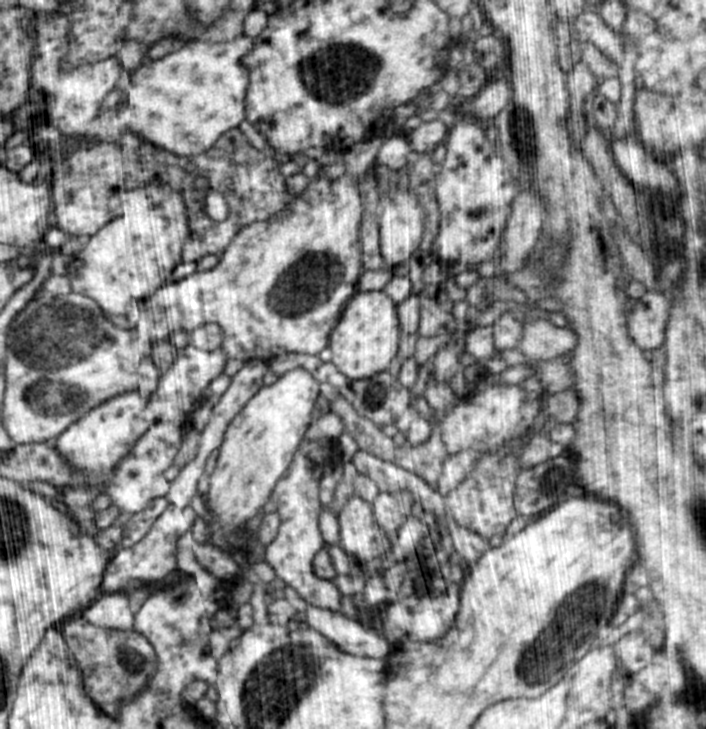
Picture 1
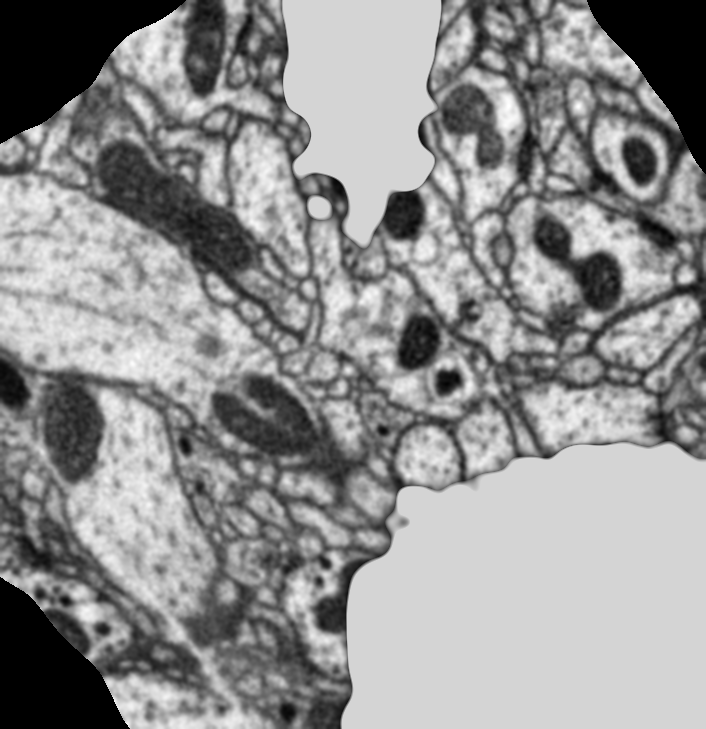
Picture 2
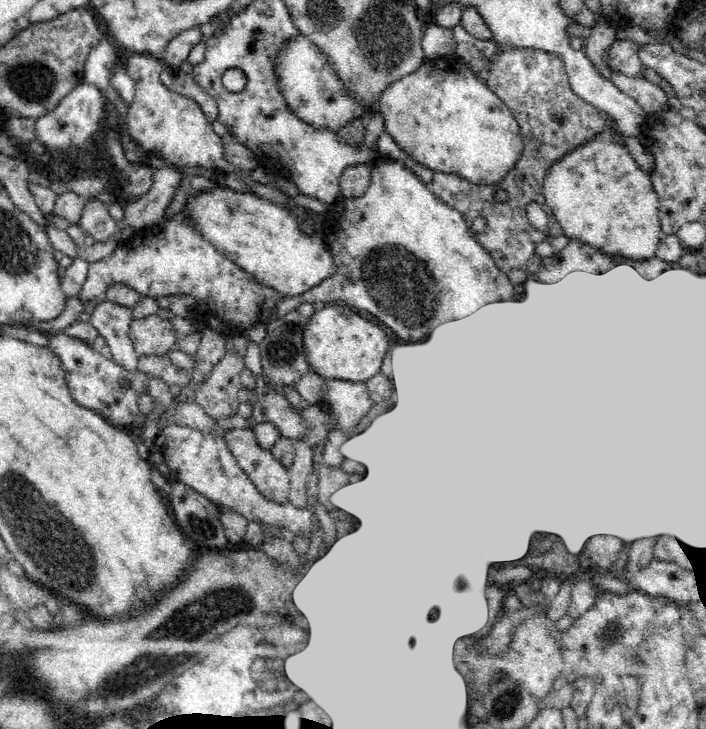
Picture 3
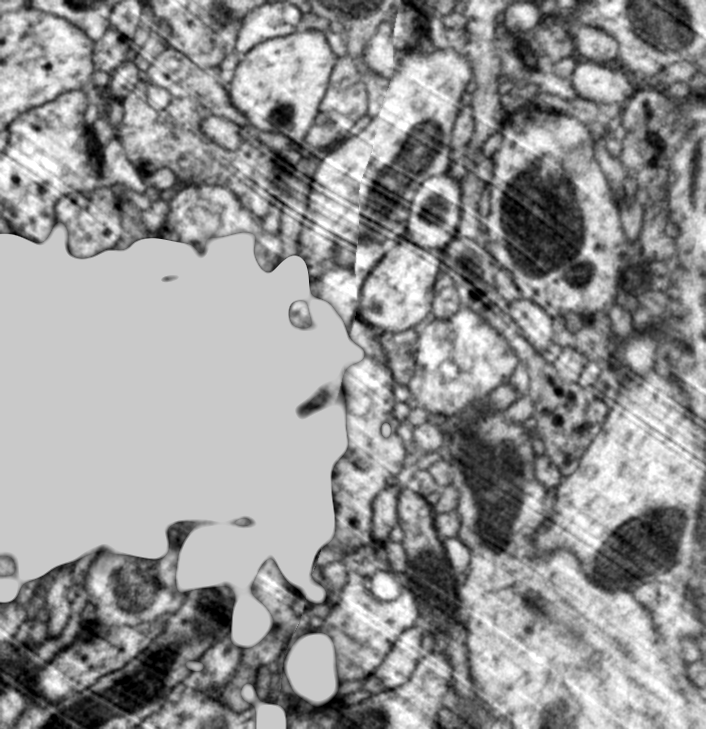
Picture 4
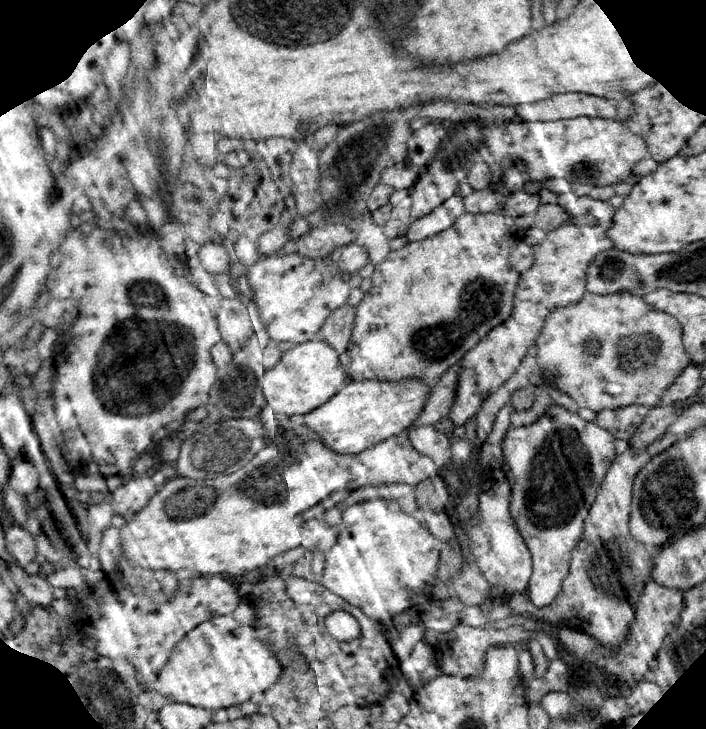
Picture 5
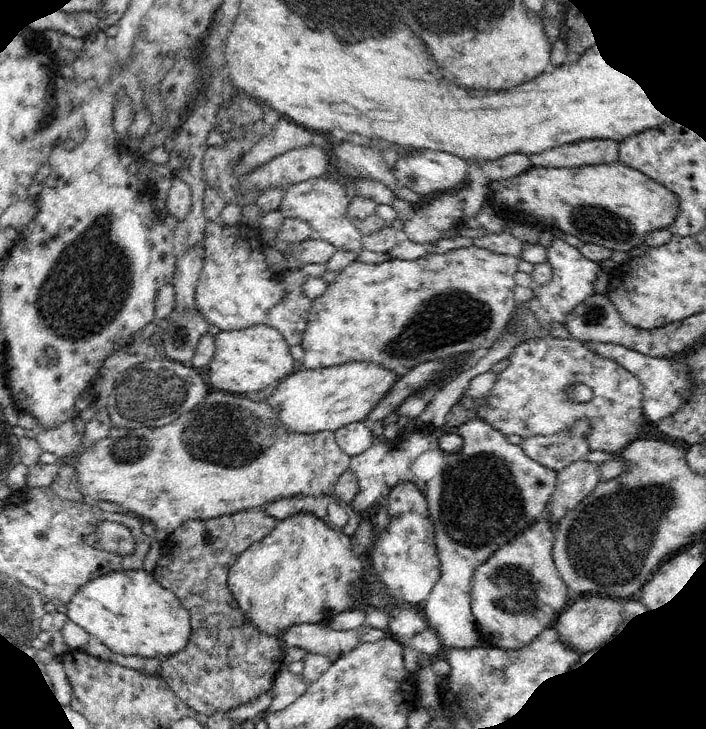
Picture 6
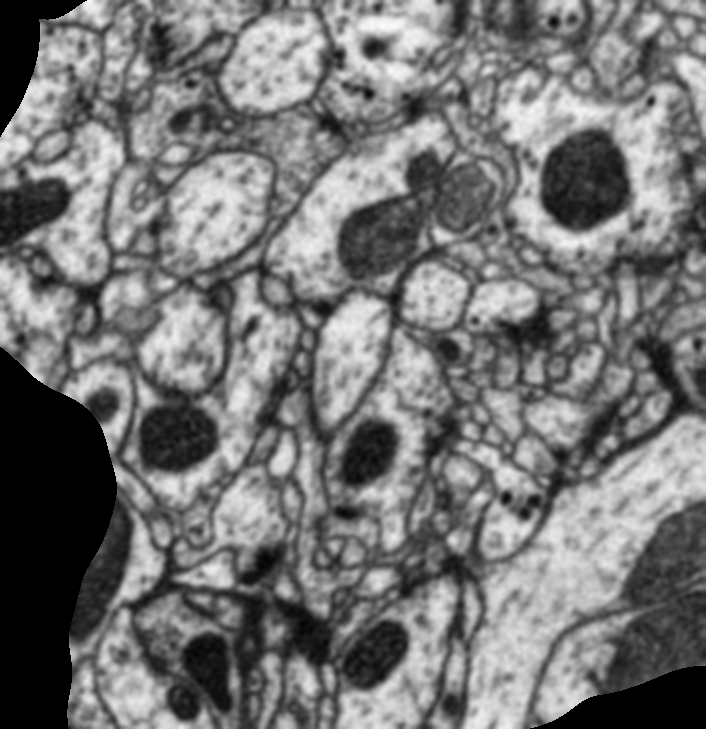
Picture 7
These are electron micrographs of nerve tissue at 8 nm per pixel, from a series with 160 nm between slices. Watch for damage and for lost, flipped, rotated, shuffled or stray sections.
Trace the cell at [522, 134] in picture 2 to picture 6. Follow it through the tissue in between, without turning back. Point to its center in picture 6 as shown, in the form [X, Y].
[528, 401]

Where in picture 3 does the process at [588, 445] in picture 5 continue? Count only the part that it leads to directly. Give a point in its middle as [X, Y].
[288, 148]

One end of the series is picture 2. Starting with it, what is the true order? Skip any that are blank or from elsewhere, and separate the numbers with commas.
2, 4, 5, 6, 7, 3, 1

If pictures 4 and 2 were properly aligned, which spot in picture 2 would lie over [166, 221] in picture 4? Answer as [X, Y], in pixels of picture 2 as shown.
[664, 412]

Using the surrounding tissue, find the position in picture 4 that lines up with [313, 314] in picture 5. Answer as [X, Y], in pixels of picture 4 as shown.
[436, 354]

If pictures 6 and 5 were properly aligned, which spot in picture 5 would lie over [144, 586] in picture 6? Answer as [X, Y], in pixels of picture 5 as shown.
[237, 635]

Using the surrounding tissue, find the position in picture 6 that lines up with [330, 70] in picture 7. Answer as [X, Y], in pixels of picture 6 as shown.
[114, 573]

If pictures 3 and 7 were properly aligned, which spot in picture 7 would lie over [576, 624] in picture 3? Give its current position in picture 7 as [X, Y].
[693, 8]

